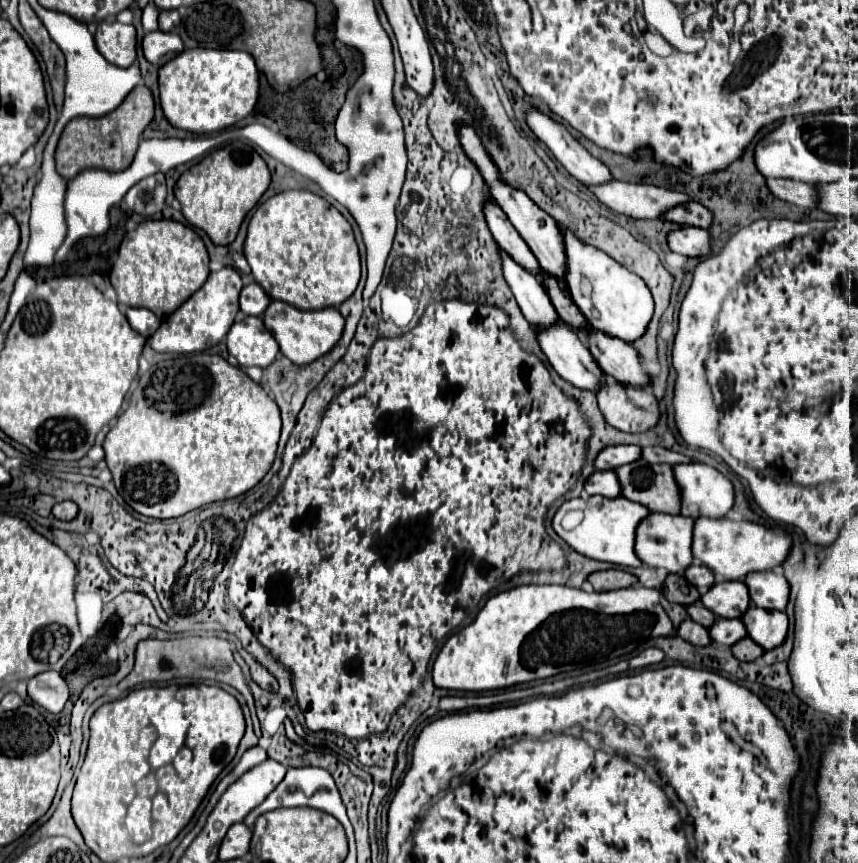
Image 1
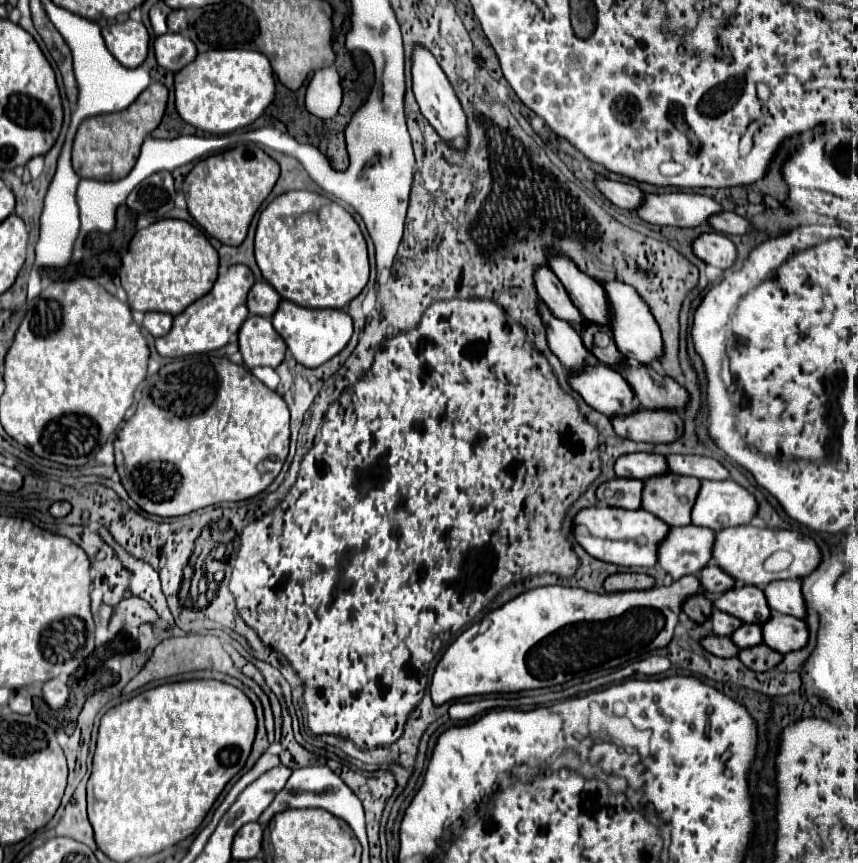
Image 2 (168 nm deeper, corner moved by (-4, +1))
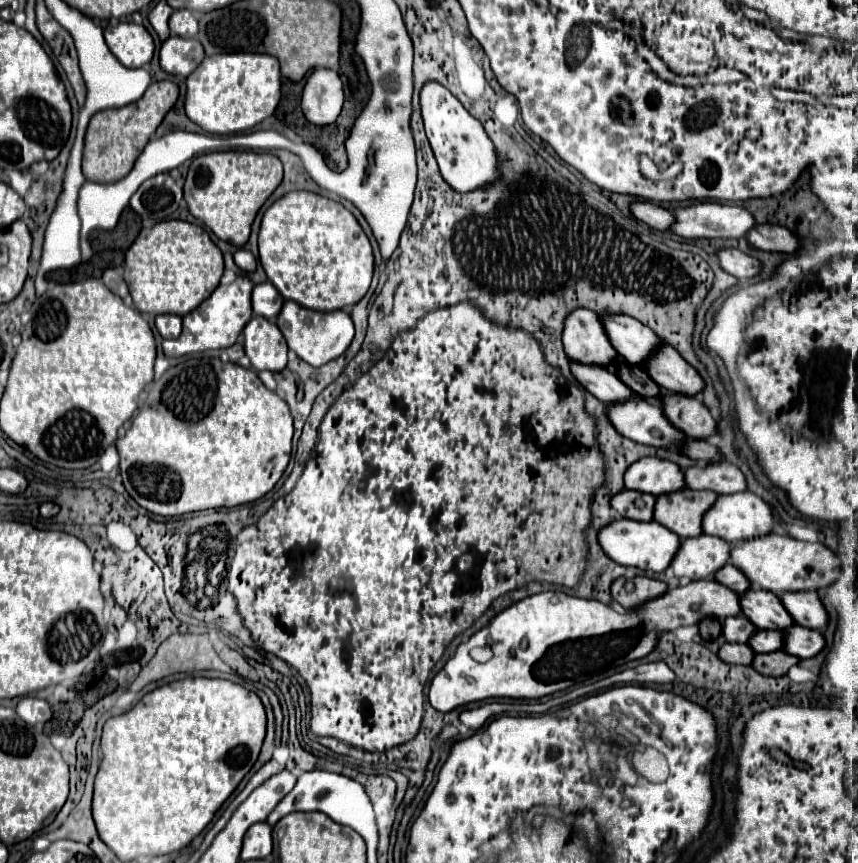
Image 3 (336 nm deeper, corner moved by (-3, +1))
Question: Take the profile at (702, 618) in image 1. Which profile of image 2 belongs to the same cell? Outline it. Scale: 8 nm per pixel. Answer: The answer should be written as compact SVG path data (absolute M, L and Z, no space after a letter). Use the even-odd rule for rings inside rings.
M714 607L714 615L710 617L710 621L712 621L714 635L724 635L724 637L730 637L742 625L742 621L734 619L732 615L728 615L724 611L718 611L716 607Z

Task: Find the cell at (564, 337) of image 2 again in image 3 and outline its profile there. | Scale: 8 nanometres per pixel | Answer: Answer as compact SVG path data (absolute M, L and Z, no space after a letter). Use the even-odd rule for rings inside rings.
M571 363L571 373L589 393L593 393L603 403L625 403L633 397L633 391L615 373L609 373L603 367Z

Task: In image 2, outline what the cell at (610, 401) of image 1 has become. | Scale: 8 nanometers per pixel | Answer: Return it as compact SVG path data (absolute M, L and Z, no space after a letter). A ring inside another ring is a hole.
M638 409L638 415L610 419L614 431L632 441L672 443L682 435L682 419L674 409Z

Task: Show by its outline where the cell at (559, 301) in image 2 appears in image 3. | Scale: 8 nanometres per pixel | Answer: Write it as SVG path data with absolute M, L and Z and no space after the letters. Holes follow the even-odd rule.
M575 309L565 319L563 345L567 357L575 363L601 365L611 373L617 371L615 363L619 361L619 355L609 343L599 315L589 309Z

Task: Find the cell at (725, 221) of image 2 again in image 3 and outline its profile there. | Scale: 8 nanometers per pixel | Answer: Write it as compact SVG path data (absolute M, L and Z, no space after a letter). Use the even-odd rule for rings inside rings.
M757 225L747 235L749 243L763 251L777 251L777 253L795 253L801 247L801 241L795 233L781 225Z

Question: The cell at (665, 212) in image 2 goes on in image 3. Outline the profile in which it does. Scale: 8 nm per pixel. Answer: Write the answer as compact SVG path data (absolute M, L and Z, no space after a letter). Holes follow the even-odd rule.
M693 203L689 207L681 207L681 209L673 209L675 213L675 225L673 225L673 233L687 237L687 239L739 239L745 237L753 225L757 225L757 221L753 219L753 215L739 207L739 205L721 205L721 203Z

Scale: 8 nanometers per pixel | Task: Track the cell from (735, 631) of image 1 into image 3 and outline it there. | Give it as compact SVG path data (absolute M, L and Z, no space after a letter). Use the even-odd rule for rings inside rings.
M757 631L751 637L749 645L755 653L773 653L783 649L783 641L785 641L783 631Z

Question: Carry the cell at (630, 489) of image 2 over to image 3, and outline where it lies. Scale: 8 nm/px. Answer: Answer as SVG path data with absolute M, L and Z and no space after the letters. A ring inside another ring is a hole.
M621 491L611 499L611 507L615 509L617 515L625 519L635 519L635 521L651 521L653 519L653 507L655 507L655 497L637 493L637 491Z

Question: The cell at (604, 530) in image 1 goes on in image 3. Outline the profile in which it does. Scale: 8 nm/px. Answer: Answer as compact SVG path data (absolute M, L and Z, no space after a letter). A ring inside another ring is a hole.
M617 519L611 525L601 529L599 543L603 551L619 565L629 565L629 567L637 567L643 571L649 569L649 571L661 573L671 565L675 553L679 551L681 539L673 535L673 531L669 531L667 527L661 527L657 521L641 523L633 519Z

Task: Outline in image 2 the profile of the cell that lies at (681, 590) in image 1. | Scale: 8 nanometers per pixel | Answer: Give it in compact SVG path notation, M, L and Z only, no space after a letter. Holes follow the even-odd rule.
M704 591L688 597L684 603L682 603L682 611L696 623L704 623L710 613L712 613L712 601L704 595Z

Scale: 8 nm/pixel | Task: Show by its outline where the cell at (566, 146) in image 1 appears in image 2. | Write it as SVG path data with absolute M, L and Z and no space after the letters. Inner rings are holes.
M594 175L592 181L598 187L598 191L608 201L612 201L616 207L634 211L640 205L640 201L642 201L642 191L636 185L622 183L622 181L612 181L612 179L604 177L604 175Z

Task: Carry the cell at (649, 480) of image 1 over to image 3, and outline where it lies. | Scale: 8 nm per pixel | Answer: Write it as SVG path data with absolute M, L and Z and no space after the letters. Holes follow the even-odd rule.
M683 489L671 495L657 497L655 503L655 521L677 533L681 539L703 535L703 515L717 501L717 493L713 491L693 491Z

